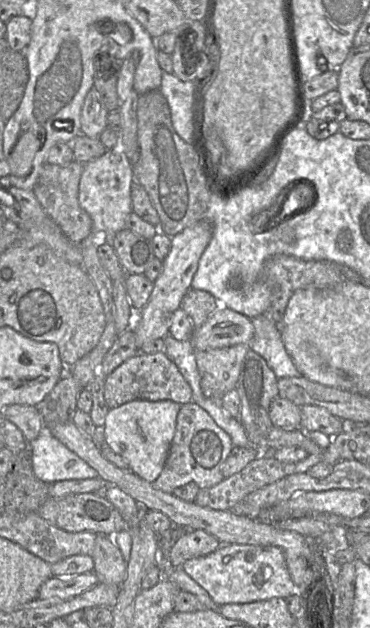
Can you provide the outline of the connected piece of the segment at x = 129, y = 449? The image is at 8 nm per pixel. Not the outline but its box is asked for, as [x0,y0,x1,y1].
[104,400,181,483]

